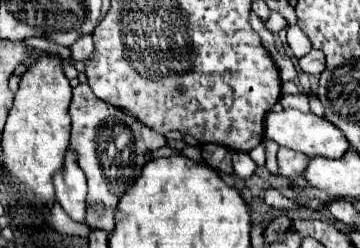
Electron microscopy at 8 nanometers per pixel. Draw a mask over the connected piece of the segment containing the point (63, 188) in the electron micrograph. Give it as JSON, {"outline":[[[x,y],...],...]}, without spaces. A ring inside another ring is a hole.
{"outline":[[[68,149],[64,167],[54,177],[56,187],[56,201],[62,205],[66,215],[72,221],[84,223],[86,221],[86,177],[76,163],[74,153]]]}

